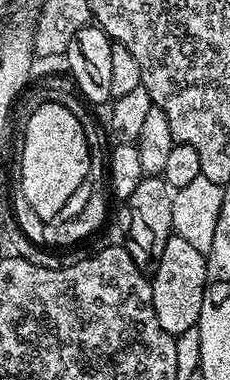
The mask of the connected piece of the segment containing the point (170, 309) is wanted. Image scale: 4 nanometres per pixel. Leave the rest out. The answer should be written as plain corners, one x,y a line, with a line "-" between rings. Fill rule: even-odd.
176,233
171,234
164,244
164,252
160,252
160,260
154,267
150,283
156,320
160,320
160,328
164,328
164,332
177,336
197,327
206,291
206,259
207,255
196,252
188,240

